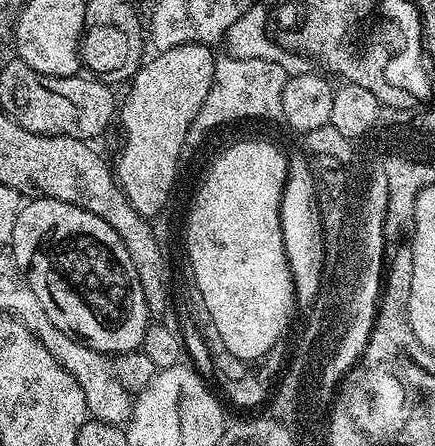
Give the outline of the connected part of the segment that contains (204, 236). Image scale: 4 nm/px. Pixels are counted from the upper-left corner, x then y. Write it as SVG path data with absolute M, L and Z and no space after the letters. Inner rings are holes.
M237 141L222 157L217 157L213 161L213 166L209 169L209 174L205 177L205 182L201 185L201 190L197 193L197 198L193 201L193 210L189 213L189 222L185 225L185 249L189 252L188 268L193 270L193 278L199 287L199 292L203 295L203 303L207 303L207 311L211 311L211 319L215 327L219 330L219 336L227 346L227 351L235 355L240 361L254 363L260 360L263 355L275 343L286 336L285 328L289 325L289 316L295 310L295 298L293 295L293 276L287 263L285 254L285 244L283 243L283 231L281 230L281 196L285 190L285 170L287 168L286 154L281 154L269 141Z

